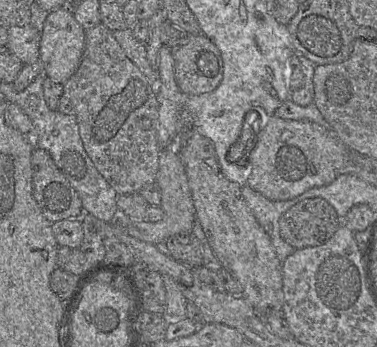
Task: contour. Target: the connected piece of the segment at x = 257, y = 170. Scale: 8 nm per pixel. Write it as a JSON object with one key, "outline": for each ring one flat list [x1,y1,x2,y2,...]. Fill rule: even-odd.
{"outline":[[275,115,257,133,257,143,251,153,252,172,247,185,272,201,294,199,305,191,329,185,345,167,354,165,350,161,350,150,334,134,308,121,286,120]]}

